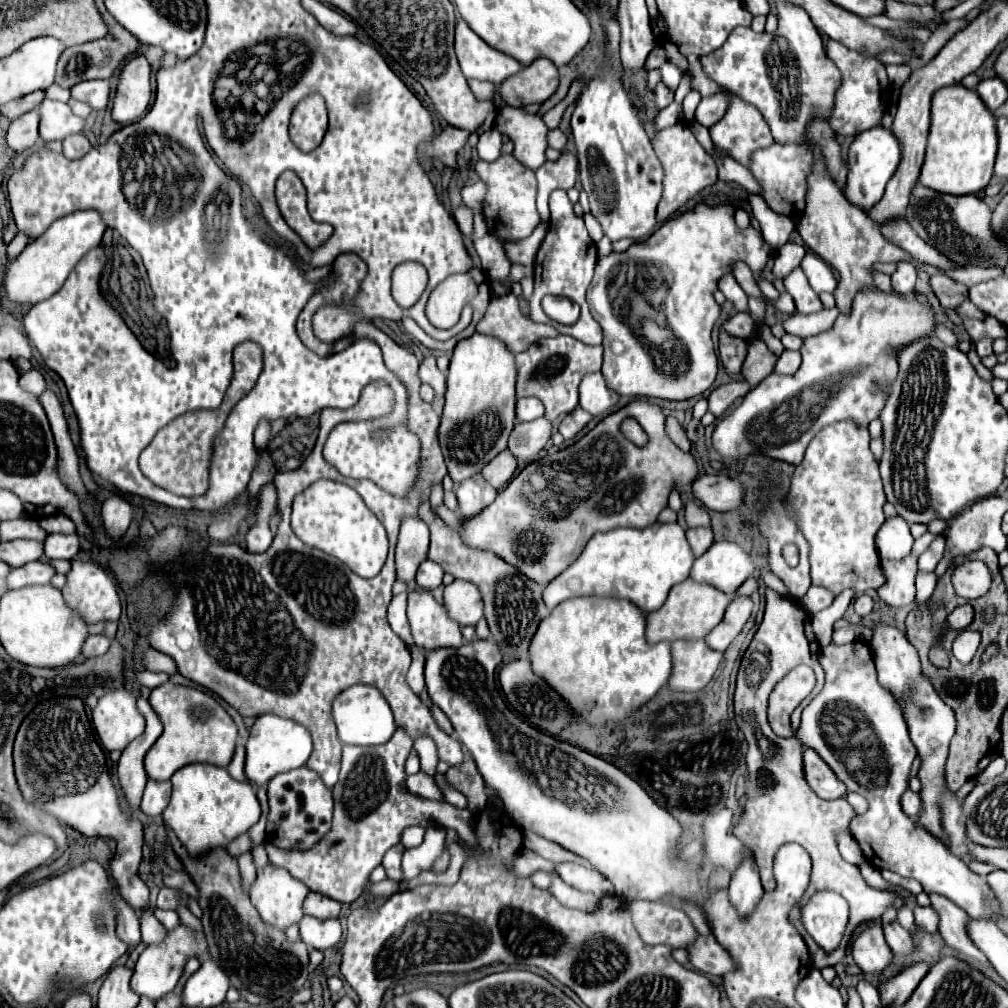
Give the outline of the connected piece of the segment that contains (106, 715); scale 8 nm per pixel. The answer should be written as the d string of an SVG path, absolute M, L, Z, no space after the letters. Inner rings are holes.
M129 690L109 692L99 698L93 710L93 724L99 741L107 752L123 750L145 730L145 720L135 706L135 696Z

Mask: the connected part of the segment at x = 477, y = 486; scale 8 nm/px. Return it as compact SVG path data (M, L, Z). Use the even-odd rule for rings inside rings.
M471 476L471 480L465 480L463 484L457 486L457 500L459 500L459 510L465 518L473 518L475 514L479 514L483 508L487 508L495 496L497 490L493 490L483 476Z

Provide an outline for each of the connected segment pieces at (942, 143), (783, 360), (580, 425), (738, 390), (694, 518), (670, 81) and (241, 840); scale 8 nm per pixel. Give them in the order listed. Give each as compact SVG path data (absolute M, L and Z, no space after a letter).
M961 84L939 88L939 92L935 92L931 98L931 128L929 128L925 162L923 162L923 168L919 174L919 184L927 186L931 190L943 192L943 194L977 194L979 190L983 190L989 184L989 180L993 176L995 148L997 148L995 116L981 102L979 94L975 90L963 88Z
M785 350L775 366L775 372L779 374L793 374L801 364L801 354L799 352L791 352L791 350Z
M577 406L573 412L569 412L569 414L563 418L563 422L559 424L559 432L563 434L565 440L569 440L569 438L573 438L579 430L583 430L589 420L591 420L589 412L585 412L581 406Z
M729 382L723 384L719 388L715 388L709 394L709 410L719 418L723 416L723 412L741 396L745 396L749 392L749 384L747 382Z
M695 500L687 502L687 506L685 506L685 520L687 520L689 528L699 528L699 526L711 528L711 520L709 520L707 510L703 506L697 506Z
M665 62L665 64L661 66L661 76L663 76L663 82L665 82L667 86L677 88L677 86L679 86L679 80L681 80L681 76L683 76L683 72L681 72L675 64Z
M241 834L233 842L229 842L229 846L227 846L227 852L231 852L231 856L241 856L243 852L249 852L249 850L251 850L249 834Z

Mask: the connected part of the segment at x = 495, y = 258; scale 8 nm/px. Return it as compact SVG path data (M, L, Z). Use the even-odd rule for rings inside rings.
M487 234L485 238L475 240L473 248L481 260L481 268L487 278L507 280L509 270L511 270L511 262L507 260L507 256L503 252L503 242L497 236Z

